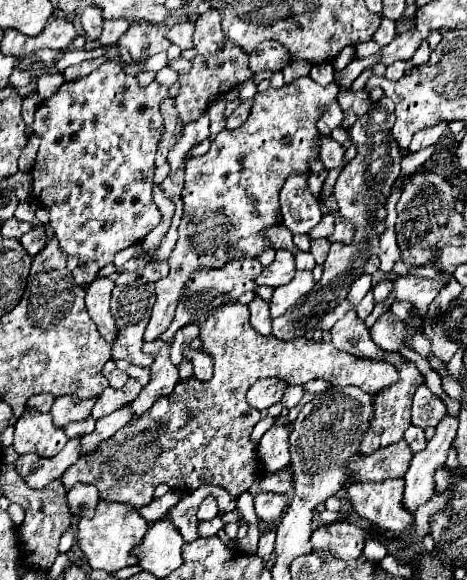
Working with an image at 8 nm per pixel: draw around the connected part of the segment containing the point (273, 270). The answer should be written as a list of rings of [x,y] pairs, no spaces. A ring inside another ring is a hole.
[[[277,251],[275,261],[269,267],[263,267],[261,275],[255,277],[257,285],[269,285],[269,287],[279,287],[287,285],[295,275],[295,257],[291,251]]]

